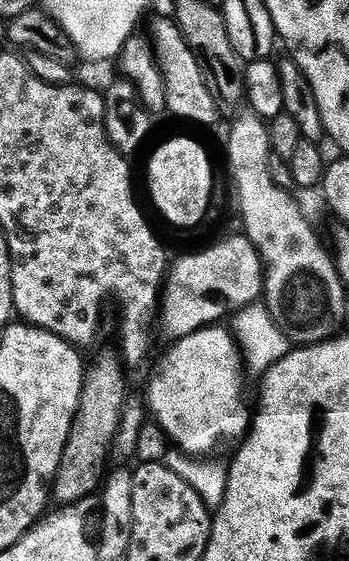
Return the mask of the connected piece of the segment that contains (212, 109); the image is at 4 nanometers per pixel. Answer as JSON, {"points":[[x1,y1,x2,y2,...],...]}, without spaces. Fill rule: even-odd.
{"points":[[173,17,158,18,150,26,150,38,154,41,154,58,158,61,157,69,166,85,166,109,172,115,183,118,186,122,195,122,198,126,214,126,220,120,220,113,214,103,214,94,208,88,206,77,202,75,202,65,198,63,196,55,190,51,184,36,180,32,178,23]]}

